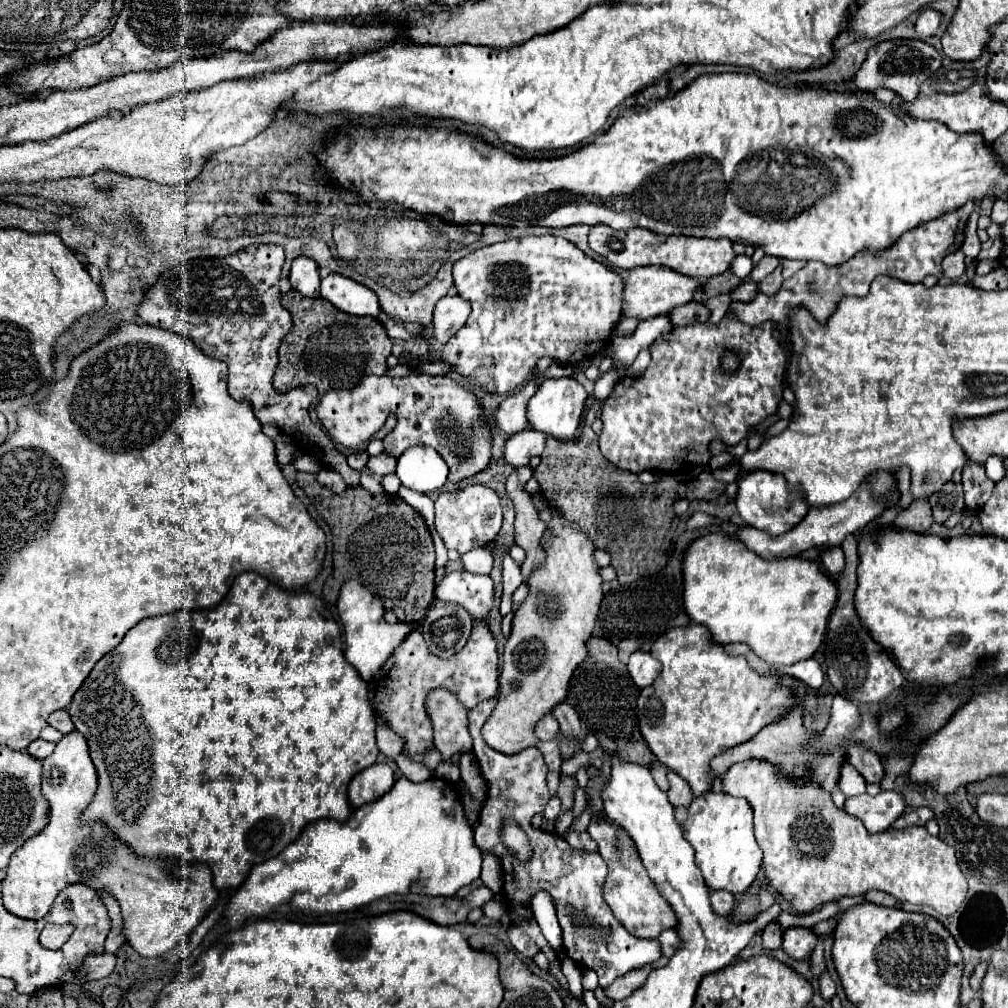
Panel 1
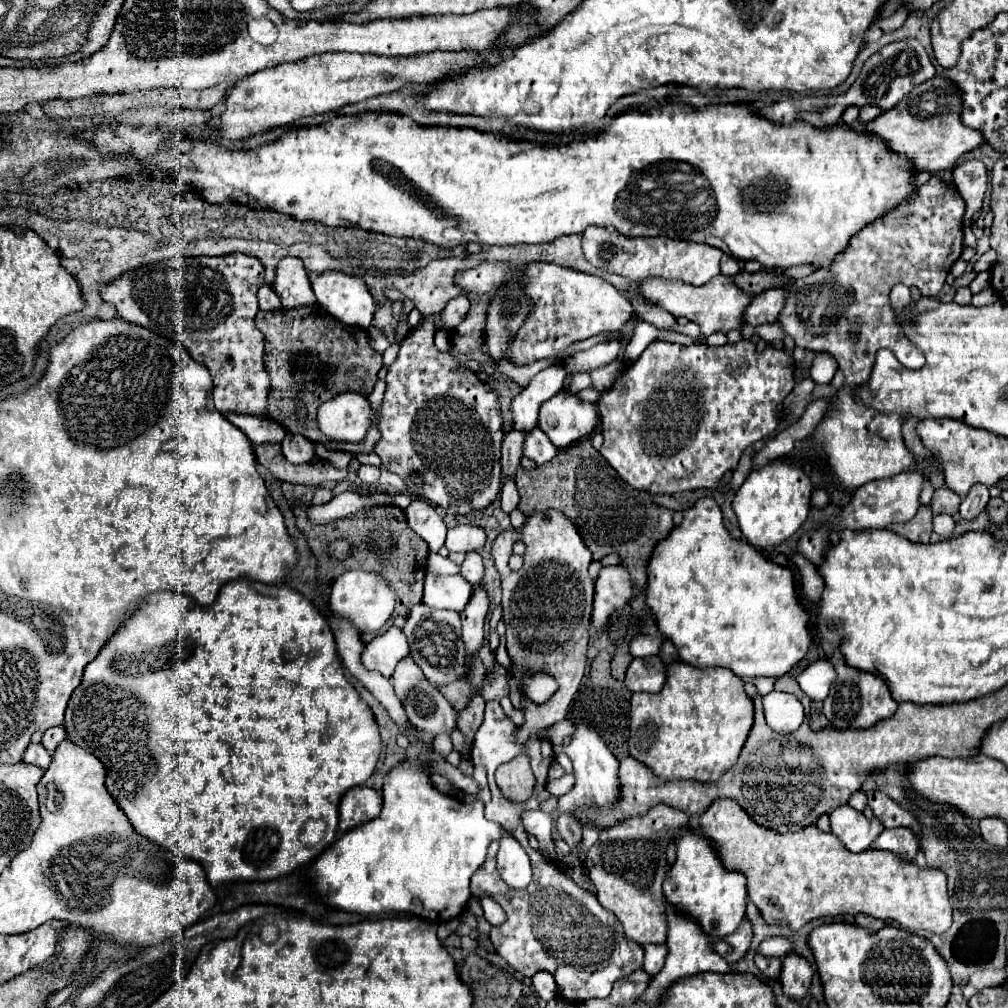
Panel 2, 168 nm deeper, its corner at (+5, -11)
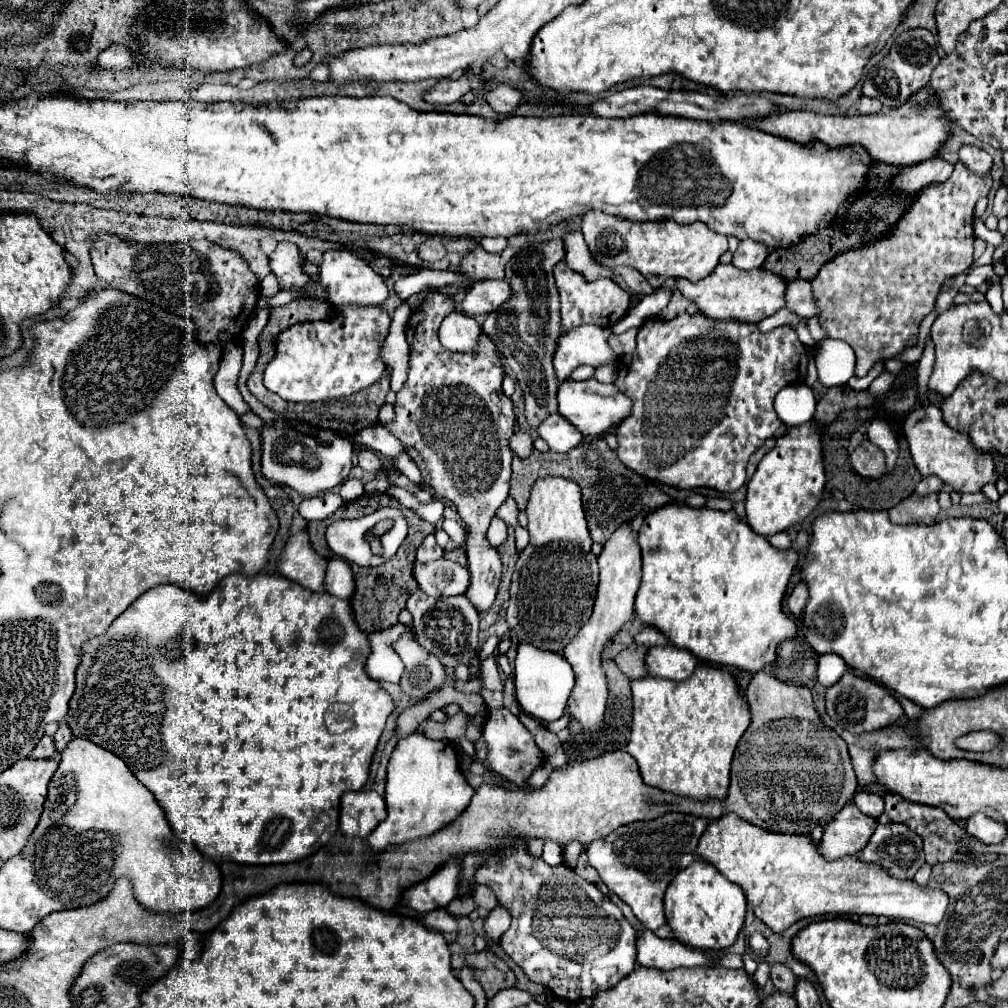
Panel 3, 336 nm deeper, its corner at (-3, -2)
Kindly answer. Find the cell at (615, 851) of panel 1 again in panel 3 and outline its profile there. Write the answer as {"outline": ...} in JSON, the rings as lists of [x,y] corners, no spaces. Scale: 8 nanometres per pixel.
{"outline":[[[664,813],[652,821],[636,821],[618,827],[604,839],[596,839],[588,845],[588,863],[598,871],[606,887],[616,893],[640,919],[640,923],[656,931],[666,925],[664,893],[672,877],[680,869],[680,855],[696,851],[700,835],[708,821],[686,813]]]}

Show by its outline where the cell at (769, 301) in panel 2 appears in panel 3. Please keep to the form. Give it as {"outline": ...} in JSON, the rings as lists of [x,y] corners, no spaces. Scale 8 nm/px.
{"outline":[[[788,281],[786,291],[784,291],[784,299],[786,299],[786,309],[790,309],[792,313],[796,313],[800,317],[814,317],[816,315],[816,307],[812,305],[808,281]]]}

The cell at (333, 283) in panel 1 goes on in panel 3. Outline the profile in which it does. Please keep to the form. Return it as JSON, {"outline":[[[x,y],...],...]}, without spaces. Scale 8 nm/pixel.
{"outline":[[[328,251],[320,265],[318,283],[324,287],[326,297],[334,305],[356,305],[356,307],[370,307],[370,305],[384,305],[388,299],[388,287],[384,279],[372,271],[372,267],[348,251]]]}

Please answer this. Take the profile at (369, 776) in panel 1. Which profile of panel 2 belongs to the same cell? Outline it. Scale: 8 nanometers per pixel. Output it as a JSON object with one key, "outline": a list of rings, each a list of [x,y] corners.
{"outline":[[[356,786],[344,794],[340,800],[338,816],[340,816],[340,830],[352,830],[360,824],[370,822],[382,810],[382,796],[374,788]]]}

